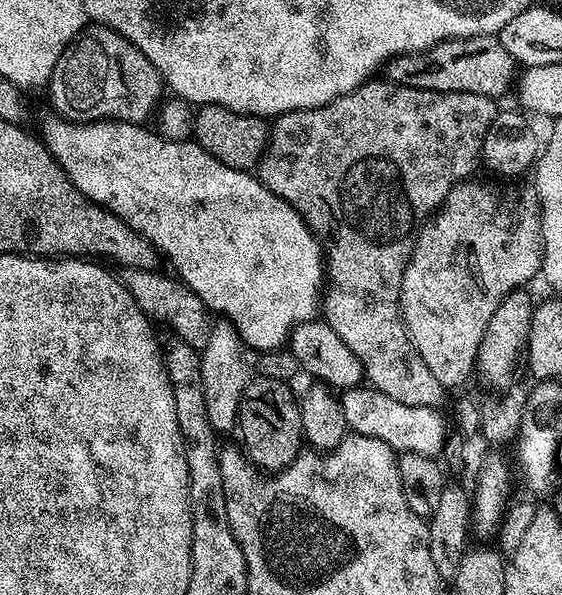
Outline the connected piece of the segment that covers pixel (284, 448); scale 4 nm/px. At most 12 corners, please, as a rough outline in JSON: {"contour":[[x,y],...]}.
{"contour":[[254,377],[237,413],[240,445],[265,472],[303,450],[301,404]]}

